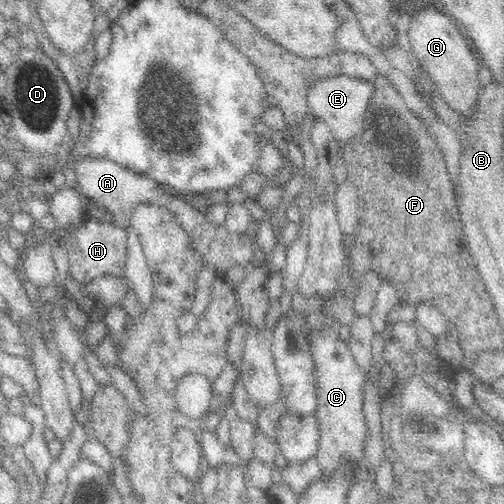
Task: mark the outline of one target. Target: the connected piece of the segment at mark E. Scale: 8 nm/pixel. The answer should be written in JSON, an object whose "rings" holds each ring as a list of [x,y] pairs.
{"rings":[[[342,74],[322,77],[307,86],[306,102],[316,120],[324,121],[339,144],[344,146],[347,140],[360,134],[364,122],[364,110],[372,96],[372,86],[368,80],[354,80]]]}

